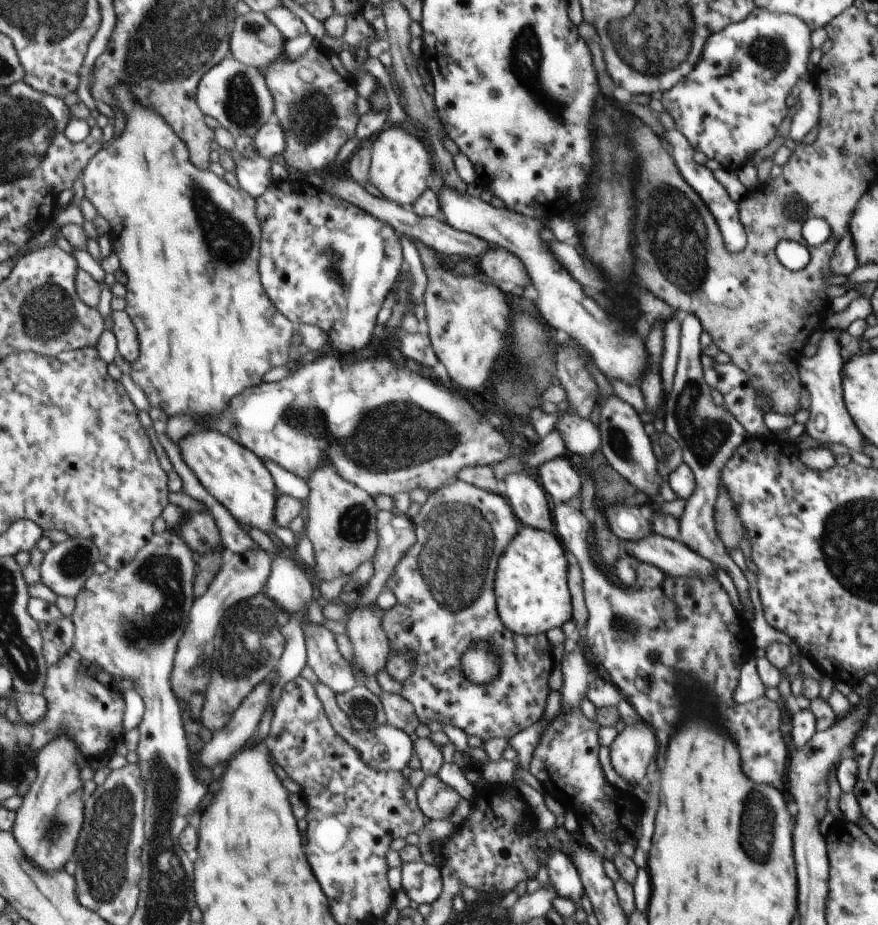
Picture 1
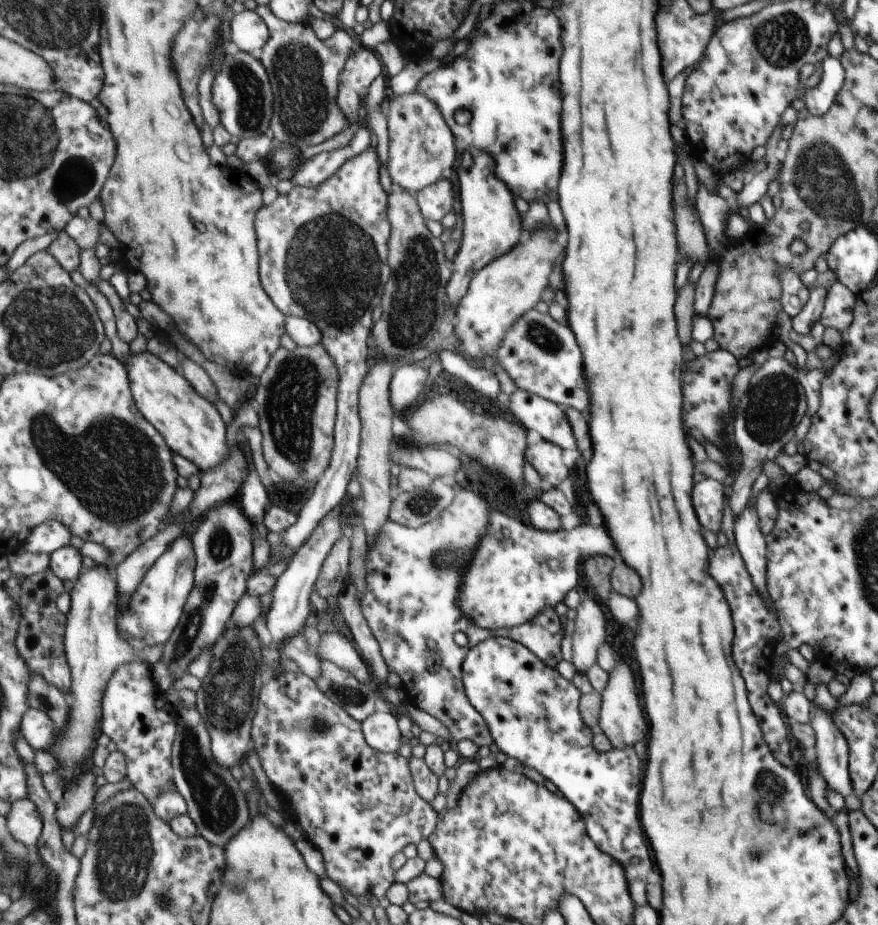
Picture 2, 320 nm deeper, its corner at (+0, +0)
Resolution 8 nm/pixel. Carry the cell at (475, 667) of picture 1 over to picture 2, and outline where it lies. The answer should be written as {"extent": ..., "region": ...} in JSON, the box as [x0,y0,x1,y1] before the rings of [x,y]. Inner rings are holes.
{"extent":[462,637,653,906],"region":[[[490,637],[478,644],[475,644],[473,648],[467,650],[465,661],[462,663],[462,686],[465,688],[465,694],[467,699],[470,700],[471,706],[478,711],[486,720],[487,727],[490,730],[490,736],[495,746],[506,757],[517,759],[521,765],[533,768],[539,773],[543,779],[551,782],[555,788],[561,793],[569,803],[573,804],[578,814],[582,816],[583,823],[585,824],[587,837],[595,844],[595,847],[605,854],[609,854],[619,866],[626,872],[627,890],[630,892],[631,901],[637,906],[645,906],[648,904],[645,902],[645,876],[649,874],[653,862],[651,862],[651,854],[649,854],[649,848],[647,848],[647,840],[645,840],[645,834],[643,834],[642,824],[639,824],[639,818],[641,817],[641,796],[639,790],[641,788],[641,776],[643,776],[643,770],[641,770],[641,762],[639,758],[635,756],[634,749],[631,748],[612,748],[608,752],[599,753],[591,748],[591,732],[589,728],[585,728],[585,722],[581,718],[581,714],[578,711],[578,702],[582,699],[582,696],[577,691],[577,688],[573,686],[571,681],[561,678],[559,674],[547,667],[537,655],[531,654],[525,646],[519,645],[519,642],[515,642],[513,639],[505,637]]]}

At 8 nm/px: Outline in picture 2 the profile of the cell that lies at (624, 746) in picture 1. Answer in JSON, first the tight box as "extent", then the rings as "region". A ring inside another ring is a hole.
{"extent":[598,662,645,748],"region":[[[616,662],[615,668],[608,674],[607,684],[600,694],[601,706],[598,715],[598,725],[603,731],[605,738],[609,740],[612,748],[631,748],[631,744],[635,740],[643,738],[643,730],[645,730],[645,722],[643,716],[637,708],[637,688],[635,688],[635,680],[633,674],[629,670],[629,666],[625,662]]]}

